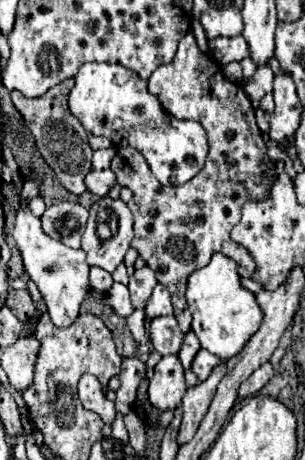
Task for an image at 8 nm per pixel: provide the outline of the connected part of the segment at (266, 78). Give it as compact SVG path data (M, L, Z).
M267 64L259 66L253 80L249 84L243 84L243 88L245 88L247 96L251 96L251 102L255 106L257 116L261 116L263 110L259 108L259 100L273 90L273 70L271 70L271 66L267 66Z

